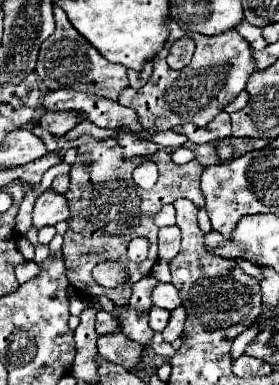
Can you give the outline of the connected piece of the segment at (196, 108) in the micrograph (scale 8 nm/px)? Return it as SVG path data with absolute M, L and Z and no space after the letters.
M168 20L170 36L166 42L166 48L156 54L154 58L154 72L146 86L140 90L126 88L118 102L134 108L138 112L138 118L144 128L156 128L156 130L170 130L178 124L194 124L198 128L210 124L218 112L224 110L226 104L230 104L244 88L254 72L254 50L250 44L236 32L226 30L218 36L204 36L204 34L190 34L190 38L196 44L192 62L182 70L172 70L166 64L166 56L170 46L182 38L188 36L186 30L182 30L174 20Z

